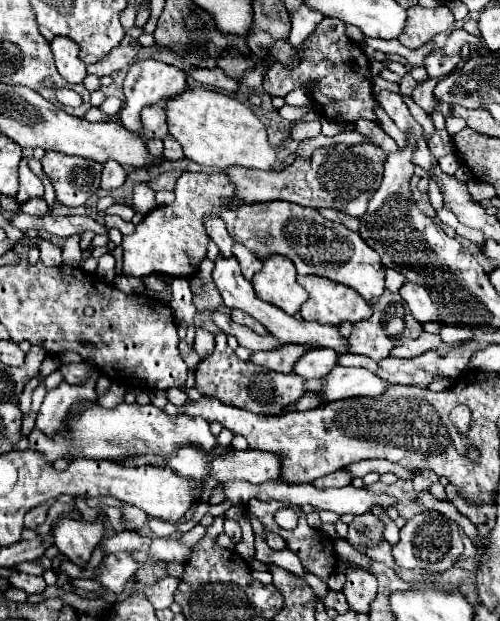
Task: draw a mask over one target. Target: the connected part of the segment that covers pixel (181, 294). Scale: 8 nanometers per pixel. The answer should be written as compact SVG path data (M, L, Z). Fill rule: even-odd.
M175 277L172 280L171 287L172 301L169 303L169 306L174 316L178 316L181 320L186 322L187 335L185 341L193 347L196 327L192 321L197 310L192 301L193 295L190 289L189 280L184 277Z

